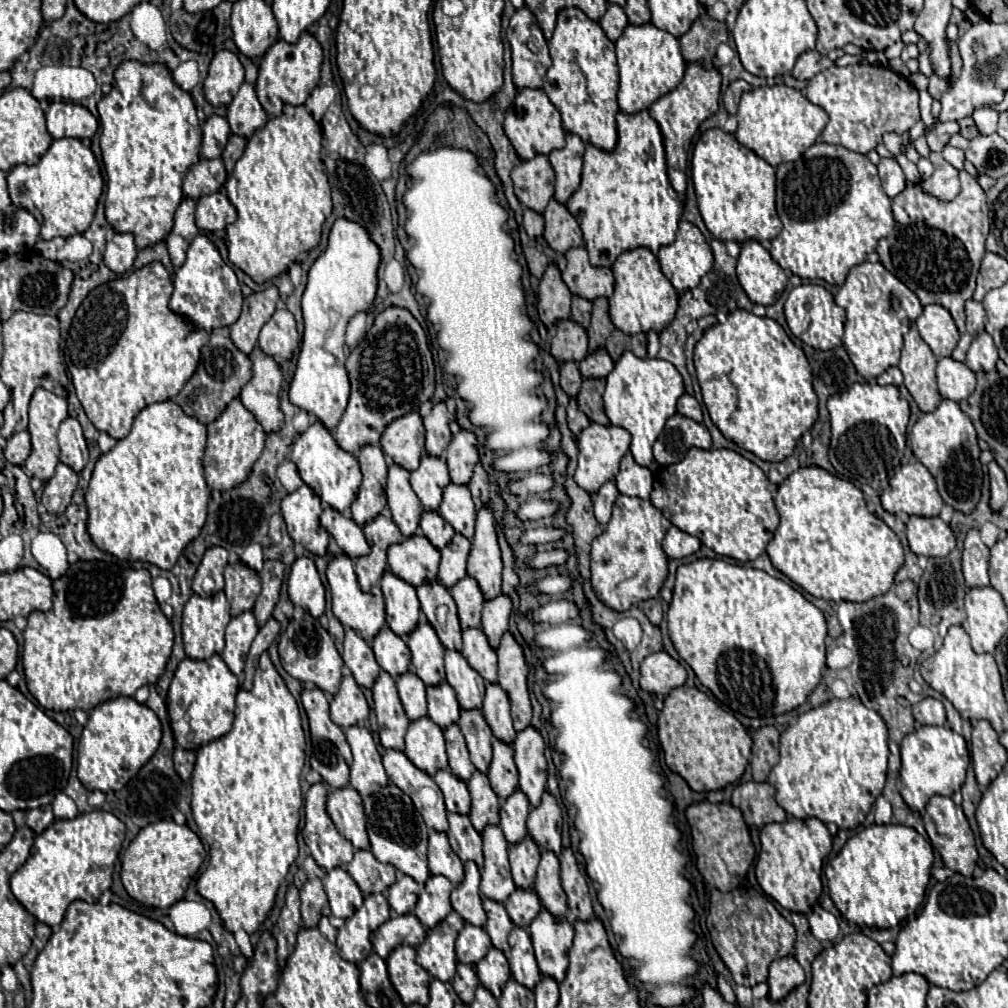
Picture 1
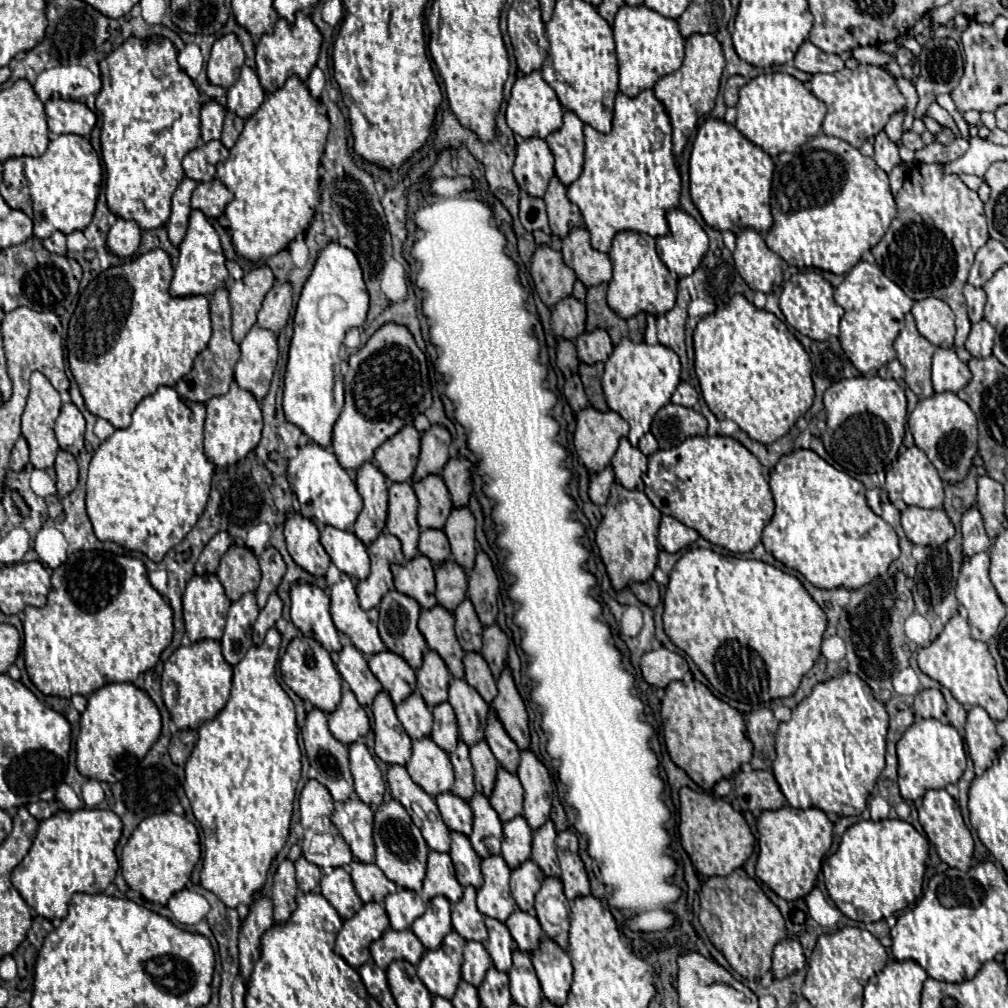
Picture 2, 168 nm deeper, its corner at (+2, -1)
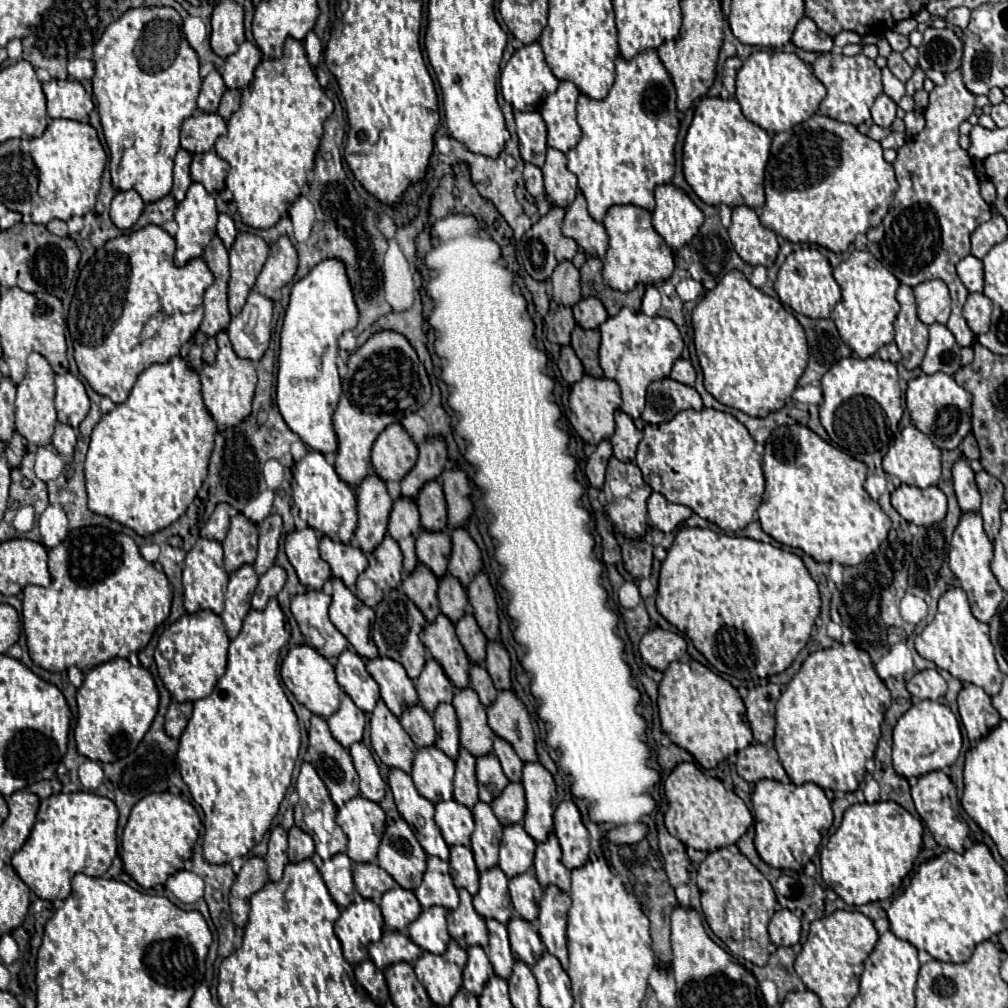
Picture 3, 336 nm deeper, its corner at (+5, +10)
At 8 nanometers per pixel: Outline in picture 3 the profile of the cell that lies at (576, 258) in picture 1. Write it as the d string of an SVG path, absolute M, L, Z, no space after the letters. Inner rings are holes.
M579 192L575 202L567 208L565 220L563 220L563 234L567 238L573 238L579 248L589 256L603 258L609 246L609 238L605 232L605 226L595 222L589 212L583 194Z

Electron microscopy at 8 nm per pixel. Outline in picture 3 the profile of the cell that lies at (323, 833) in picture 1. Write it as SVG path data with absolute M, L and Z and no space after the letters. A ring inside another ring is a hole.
M303 762L301 772L297 776L297 794L299 794L299 804L295 806L295 826L311 834L315 844L315 852L323 859L327 860L339 852L345 852L345 834L343 830L335 824L335 812L337 808L331 802L331 796L323 784L323 780L317 776L315 768L307 762Z

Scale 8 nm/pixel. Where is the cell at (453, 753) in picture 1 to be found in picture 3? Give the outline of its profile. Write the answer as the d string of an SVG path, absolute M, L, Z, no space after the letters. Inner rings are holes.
M459 748L459 756L455 760L455 782L453 782L453 798L467 808L473 808L477 798L477 780L475 780L475 756Z

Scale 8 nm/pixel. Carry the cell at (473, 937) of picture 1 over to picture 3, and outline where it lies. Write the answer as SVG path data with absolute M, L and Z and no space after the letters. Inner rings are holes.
M469 946L467 954L469 954L469 960L463 970L463 986L475 996L479 996L481 988L485 986L485 980L493 976L493 966L481 946Z

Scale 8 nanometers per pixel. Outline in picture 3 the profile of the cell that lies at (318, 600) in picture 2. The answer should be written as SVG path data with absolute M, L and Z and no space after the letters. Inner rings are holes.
M307 590L291 600L291 612L307 643L325 658L337 658L349 642L329 620L329 604L331 596L323 590Z

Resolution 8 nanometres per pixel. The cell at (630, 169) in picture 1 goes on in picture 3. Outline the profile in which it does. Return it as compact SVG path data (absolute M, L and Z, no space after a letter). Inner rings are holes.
M655 50L633 60L615 60L615 84L605 100L579 96L577 122L583 130L579 144L567 152L567 168L577 176L593 220L603 222L611 206L633 204L649 212L655 208L655 186L669 184L675 172L675 140L679 130L675 88Z

